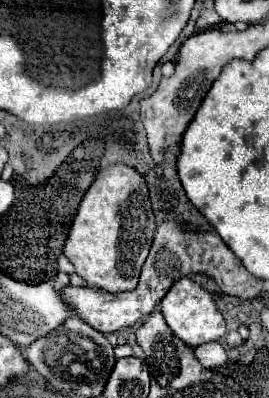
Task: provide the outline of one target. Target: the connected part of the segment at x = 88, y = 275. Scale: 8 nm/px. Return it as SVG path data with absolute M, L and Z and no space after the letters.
M112 164L96 176L82 198L64 244L64 254L74 264L76 274L90 286L106 292L128 292L138 286L138 276L148 258L154 232L156 224L144 178L130 166Z

